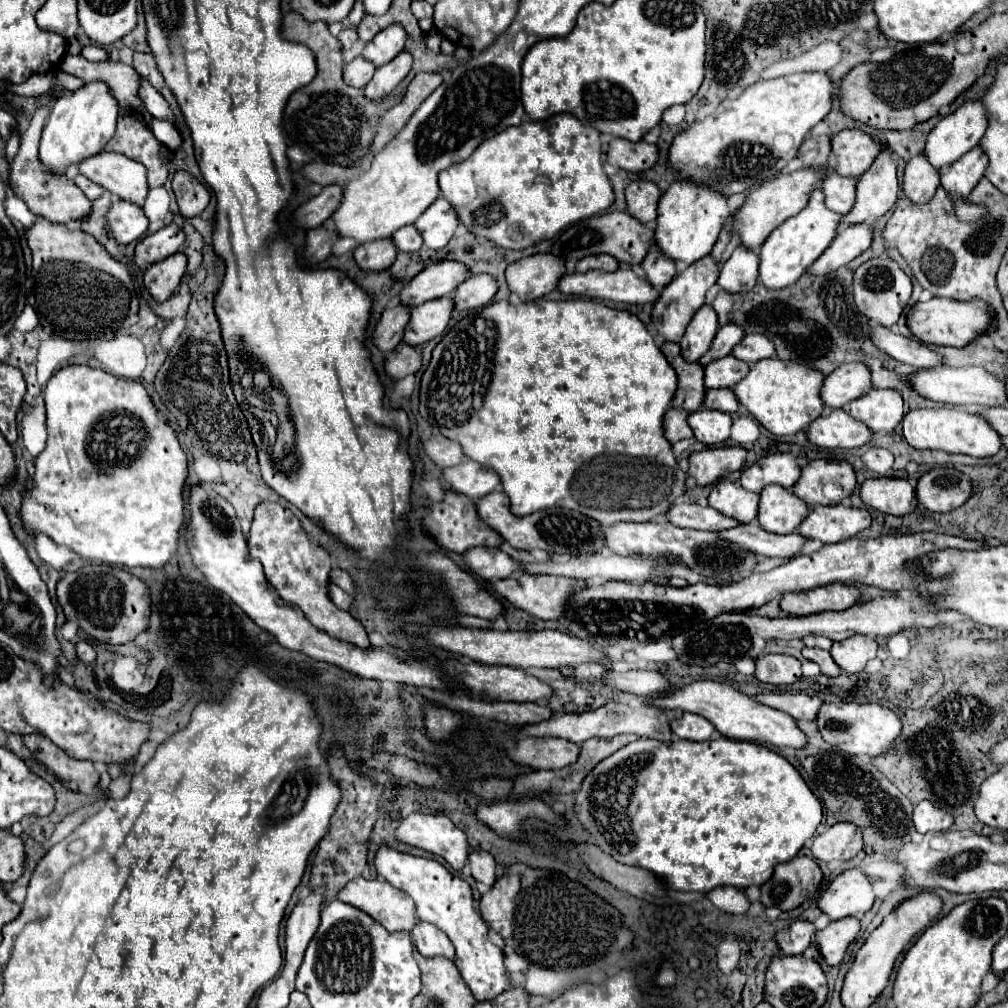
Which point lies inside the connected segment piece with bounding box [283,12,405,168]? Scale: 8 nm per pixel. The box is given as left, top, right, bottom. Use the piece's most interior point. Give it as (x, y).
(317, 118)

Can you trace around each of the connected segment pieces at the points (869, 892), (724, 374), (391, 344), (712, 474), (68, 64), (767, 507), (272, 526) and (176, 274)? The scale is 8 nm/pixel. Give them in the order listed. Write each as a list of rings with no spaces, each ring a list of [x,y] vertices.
[[[851,868],[841,872],[829,884],[829,888],[821,894],[817,906],[823,914],[829,916],[831,922],[835,922],[847,916],[865,914],[873,902],[875,894],[867,876],[861,870]]]
[[[729,354],[705,366],[705,386],[707,388],[733,388],[739,380],[747,376],[747,372],[749,372],[749,364]]]
[[[393,300],[385,308],[385,312],[373,332],[373,342],[381,352],[393,350],[403,340],[403,332],[409,322],[409,316],[411,316],[411,308],[401,304],[399,300]]]
[[[743,446],[707,448],[691,454],[689,474],[697,480],[699,486],[707,486],[721,480],[729,472],[741,470],[745,460],[747,460],[747,450]]]
[[[63,56],[59,68],[63,72],[75,74],[79,78],[83,78],[87,84],[89,82],[99,82],[103,80],[109,86],[109,92],[115,96],[115,100],[119,104],[123,104],[123,108],[131,108],[139,120],[143,120],[143,124],[151,124],[151,114],[143,108],[141,100],[137,98],[137,90],[139,90],[139,74],[121,62],[89,62],[83,56]]]
[[[767,486],[761,490],[761,502],[759,502],[759,524],[767,532],[777,534],[789,534],[799,528],[799,524],[805,520],[809,512],[809,506],[803,504],[791,490],[785,490],[783,486]]]
[[[261,502],[255,508],[255,516],[251,522],[251,536],[247,540],[249,552],[253,558],[257,558],[263,564],[265,578],[277,588],[279,596],[293,606],[299,606],[307,620],[317,626],[319,630],[325,630],[333,638],[351,642],[359,648],[369,648],[367,632],[357,622],[349,612],[339,610],[329,594],[327,594],[327,584],[329,584],[329,570],[331,570],[331,558],[327,550],[311,542],[301,528],[299,520],[295,514],[287,508],[283,508],[277,502]]]
[[[183,252],[171,254],[169,258],[151,264],[145,270],[145,288],[159,302],[165,302],[181,284],[187,268],[187,256]]]

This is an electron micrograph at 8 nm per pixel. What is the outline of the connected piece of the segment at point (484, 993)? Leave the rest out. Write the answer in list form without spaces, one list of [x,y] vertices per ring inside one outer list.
[[[381,846],[375,858],[375,868],[379,876],[387,878],[389,884],[409,894],[415,902],[417,916],[421,920],[433,922],[441,928],[455,946],[455,960],[459,974],[463,976],[465,984],[471,988],[477,1002],[487,1002],[499,996],[509,988],[509,974],[505,968],[505,956],[499,946],[495,946],[489,938],[489,928],[483,918],[473,908],[471,888],[465,880],[451,874],[445,866],[429,858],[415,858],[409,854],[401,854],[397,850],[389,850]]]

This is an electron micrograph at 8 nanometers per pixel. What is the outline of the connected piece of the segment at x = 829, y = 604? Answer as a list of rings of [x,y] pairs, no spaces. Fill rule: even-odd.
[[[829,584],[809,592],[789,592],[781,598],[781,608],[795,616],[809,616],[819,612],[841,612],[861,602],[861,590],[847,584]]]

